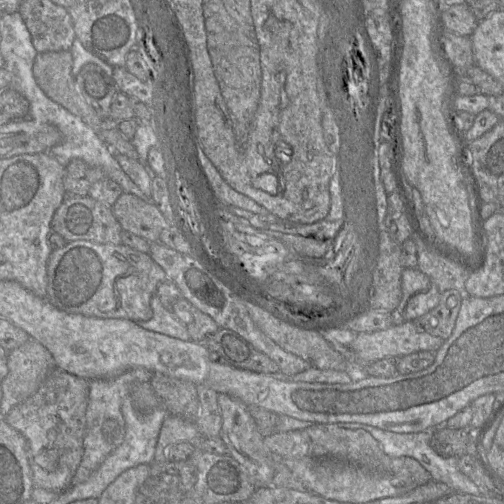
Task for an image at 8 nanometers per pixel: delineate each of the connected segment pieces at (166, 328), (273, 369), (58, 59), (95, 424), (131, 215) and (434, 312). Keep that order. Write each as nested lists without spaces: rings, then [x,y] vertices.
[[[153,295],[151,299],[151,308],[153,316],[150,320],[136,322],[140,327],[182,341],[191,340],[186,325],[181,323],[172,312],[163,307],[157,295]]]
[[[220,328],[214,334],[208,336],[204,342],[196,342],[204,345],[210,352],[219,355],[219,363],[250,370],[257,373],[278,373],[278,365],[262,352],[257,351],[248,341],[236,332]]]
[[[70,51],[42,52],[36,55],[33,74],[50,99],[81,118],[96,132],[115,124],[111,119],[101,118],[78,92],[72,67],[73,57]]]
[[[137,367],[130,369],[112,379],[96,379],[89,381],[88,402],[86,409],[86,429],[83,441],[83,456],[77,468],[71,486],[85,482],[100,464],[124,440],[126,424],[121,411],[122,401],[129,397],[134,383],[150,382],[154,372]]]
[[[123,192],[111,208],[124,231],[142,237],[149,243],[158,242],[161,232],[173,226],[149,198],[140,199]]]
[[[455,289],[442,292],[438,305],[413,321],[416,328],[445,341],[452,334],[464,297],[463,291]]]

